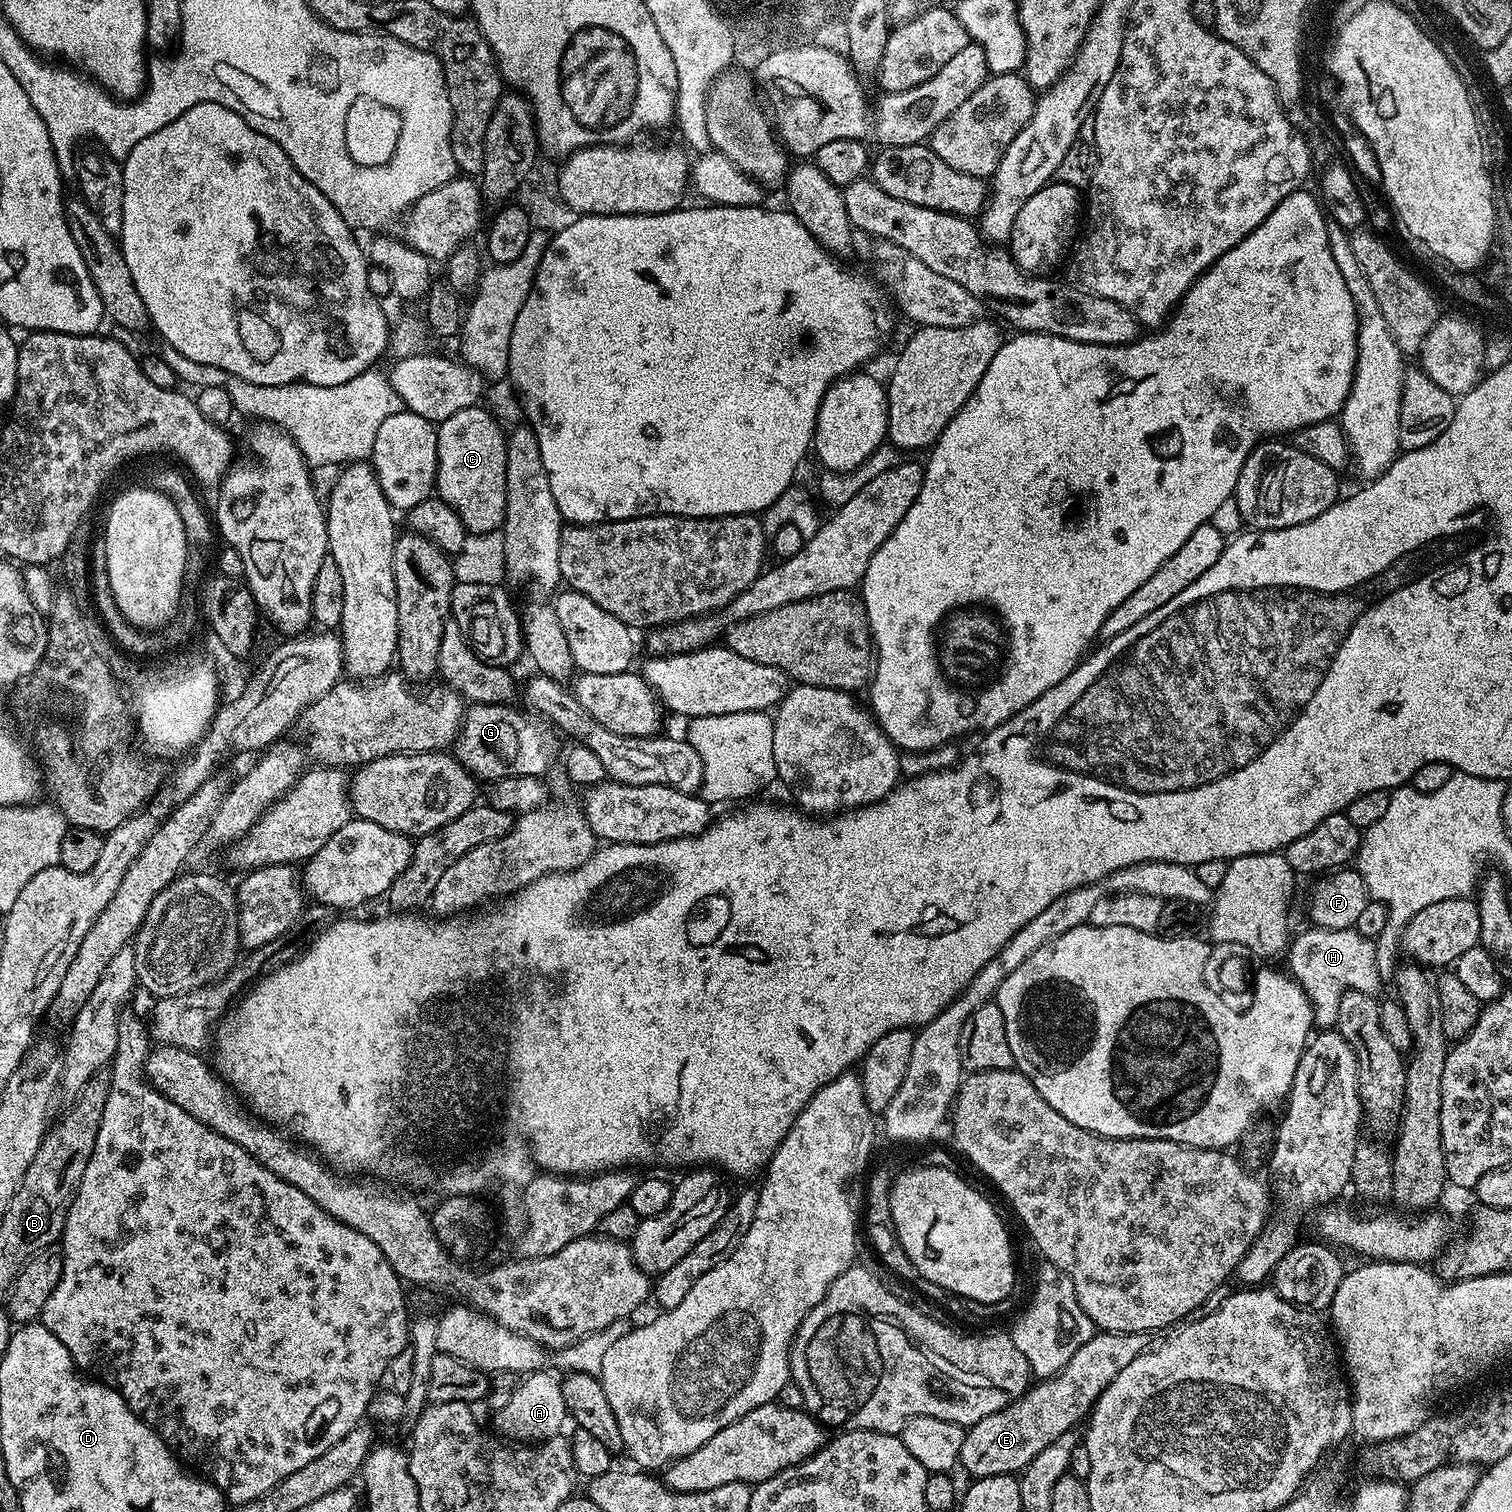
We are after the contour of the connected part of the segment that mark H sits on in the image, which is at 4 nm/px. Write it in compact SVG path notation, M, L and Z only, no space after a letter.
M1308 927L1289 941L1286 950L1288 970L1292 978L1302 985L1311 1000L1313 1023L1322 1030L1331 1029L1337 1020L1342 994L1348 990L1375 995L1382 978L1376 958L1375 943L1358 934L1355 928L1330 930Z

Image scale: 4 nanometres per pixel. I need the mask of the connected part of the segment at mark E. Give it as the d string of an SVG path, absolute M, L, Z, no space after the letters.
M1097 1331L1086 1346L1078 1346L1074 1358L1066 1362L1057 1376L1033 1383L1020 1400L994 1414L986 1414L982 1422L971 1425L964 1434L959 1467L965 1468L969 1477L977 1480L1023 1472L1034 1457L1054 1442L1054 1438L1062 1438L1062 1434L1073 1431L1077 1427L1075 1424L1091 1413L1102 1390L1106 1390L1106 1386L1110 1386L1110 1382L1149 1347L1147 1332Z

